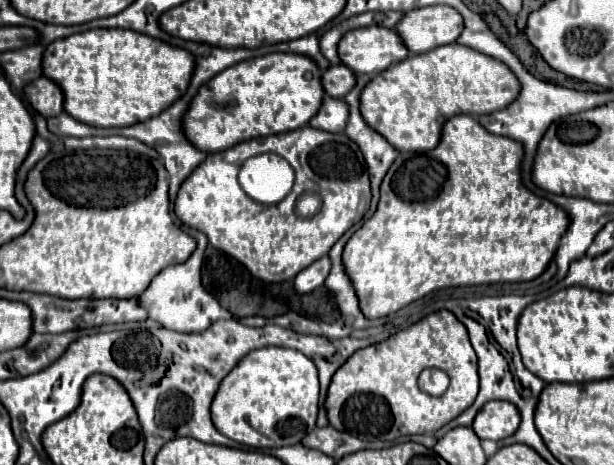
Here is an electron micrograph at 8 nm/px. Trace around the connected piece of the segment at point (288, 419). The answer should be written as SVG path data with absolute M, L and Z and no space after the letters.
M268 346L246 354L222 380L210 412L224 436L252 448L278 448L298 444L316 428L318 398L320 382L314 362L298 350Z

